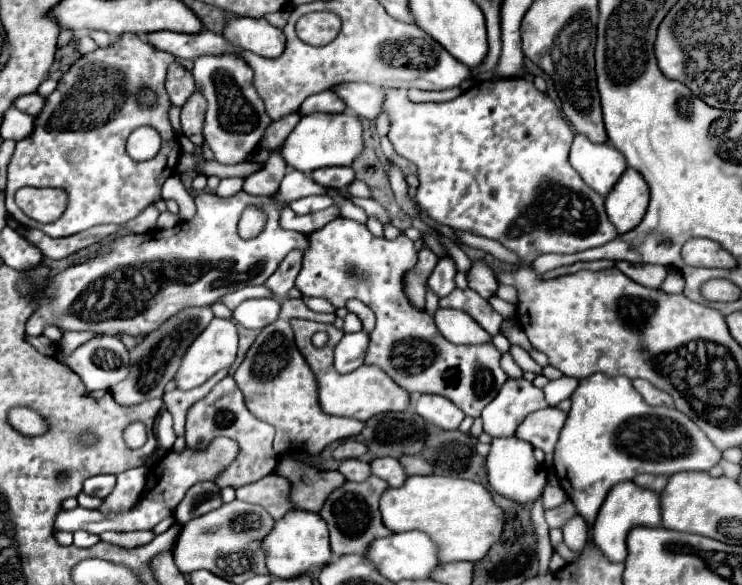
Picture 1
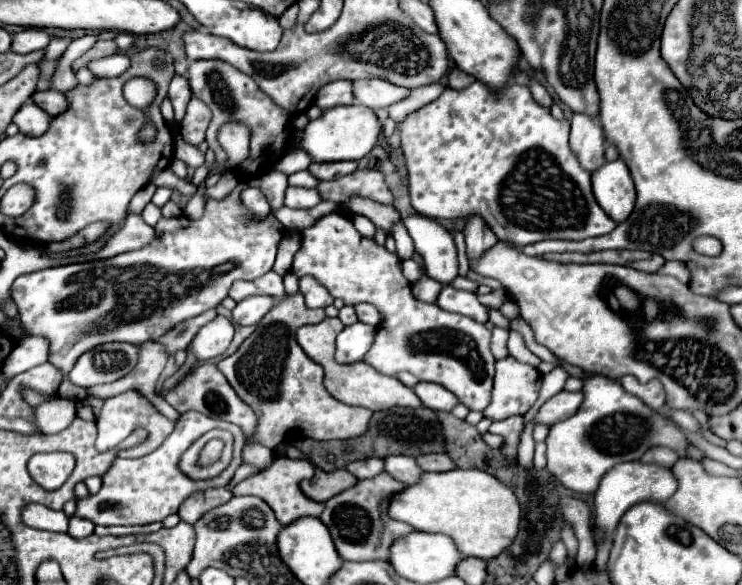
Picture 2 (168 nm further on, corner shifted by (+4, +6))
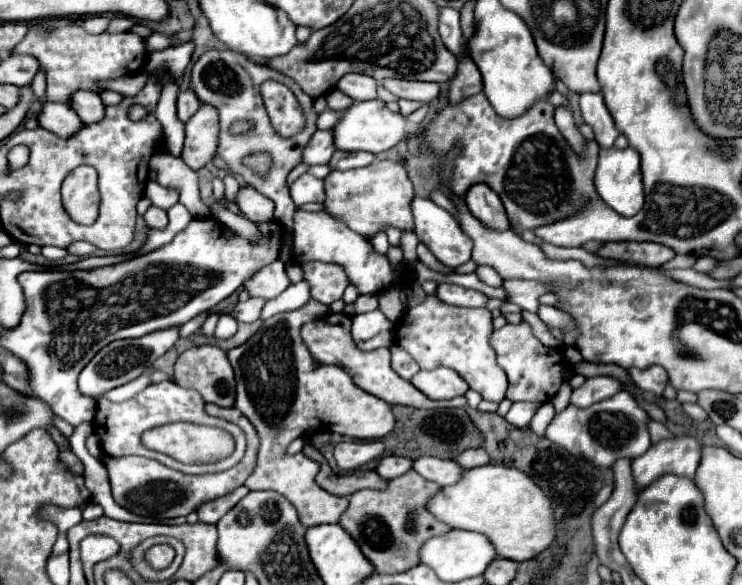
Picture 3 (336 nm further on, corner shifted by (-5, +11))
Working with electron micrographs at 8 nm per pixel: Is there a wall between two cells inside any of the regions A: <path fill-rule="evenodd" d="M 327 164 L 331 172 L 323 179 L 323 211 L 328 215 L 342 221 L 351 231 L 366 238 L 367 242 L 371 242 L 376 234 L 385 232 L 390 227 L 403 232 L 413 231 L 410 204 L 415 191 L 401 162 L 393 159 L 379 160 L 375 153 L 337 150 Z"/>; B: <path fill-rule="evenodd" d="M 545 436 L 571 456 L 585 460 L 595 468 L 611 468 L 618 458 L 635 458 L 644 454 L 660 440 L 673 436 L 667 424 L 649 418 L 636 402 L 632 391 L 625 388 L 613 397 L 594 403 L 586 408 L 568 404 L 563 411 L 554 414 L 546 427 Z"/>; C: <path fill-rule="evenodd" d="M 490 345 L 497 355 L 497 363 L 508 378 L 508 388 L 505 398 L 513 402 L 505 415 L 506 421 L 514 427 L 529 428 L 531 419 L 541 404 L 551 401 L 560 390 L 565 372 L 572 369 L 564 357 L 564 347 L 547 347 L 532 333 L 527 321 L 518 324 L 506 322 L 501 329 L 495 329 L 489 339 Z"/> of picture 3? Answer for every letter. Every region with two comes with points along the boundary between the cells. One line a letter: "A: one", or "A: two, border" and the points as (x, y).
A: two, border (377, 159), (361, 167), (331, 170)
B: two, border (649, 418), (646, 421), (646, 426), (651, 443)
C: two, border (513, 403), (518, 400), (524, 400), (537, 401), (540, 404)

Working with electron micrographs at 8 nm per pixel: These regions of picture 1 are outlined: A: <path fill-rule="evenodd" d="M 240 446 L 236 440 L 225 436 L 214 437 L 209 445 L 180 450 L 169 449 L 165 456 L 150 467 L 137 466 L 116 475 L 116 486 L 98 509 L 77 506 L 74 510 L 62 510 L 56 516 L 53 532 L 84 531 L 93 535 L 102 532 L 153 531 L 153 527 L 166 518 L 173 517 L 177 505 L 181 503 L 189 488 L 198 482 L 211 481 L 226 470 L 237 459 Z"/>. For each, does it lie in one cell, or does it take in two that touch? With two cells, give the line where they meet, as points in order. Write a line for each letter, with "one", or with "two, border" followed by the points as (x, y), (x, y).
A: two, border (148, 467), (144, 486), (136, 500), (127, 509), (115, 512), (104, 512), (97, 509)

